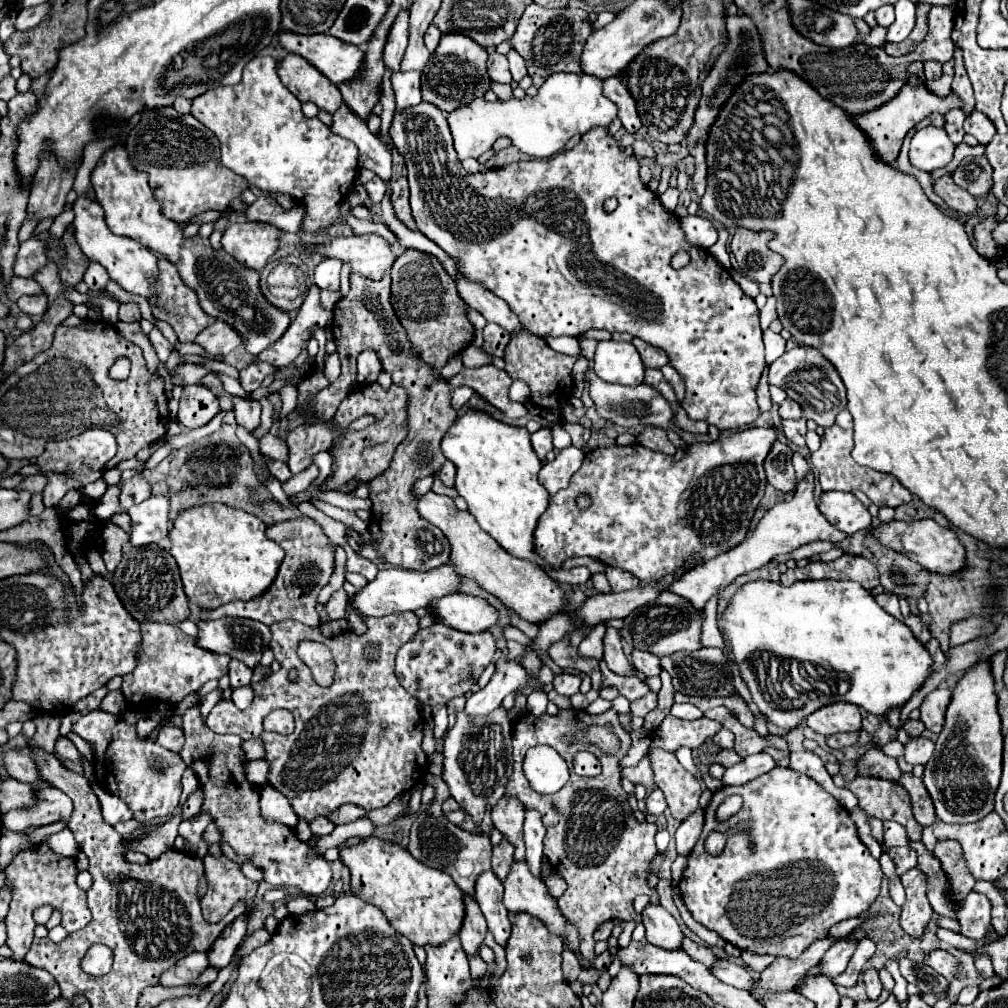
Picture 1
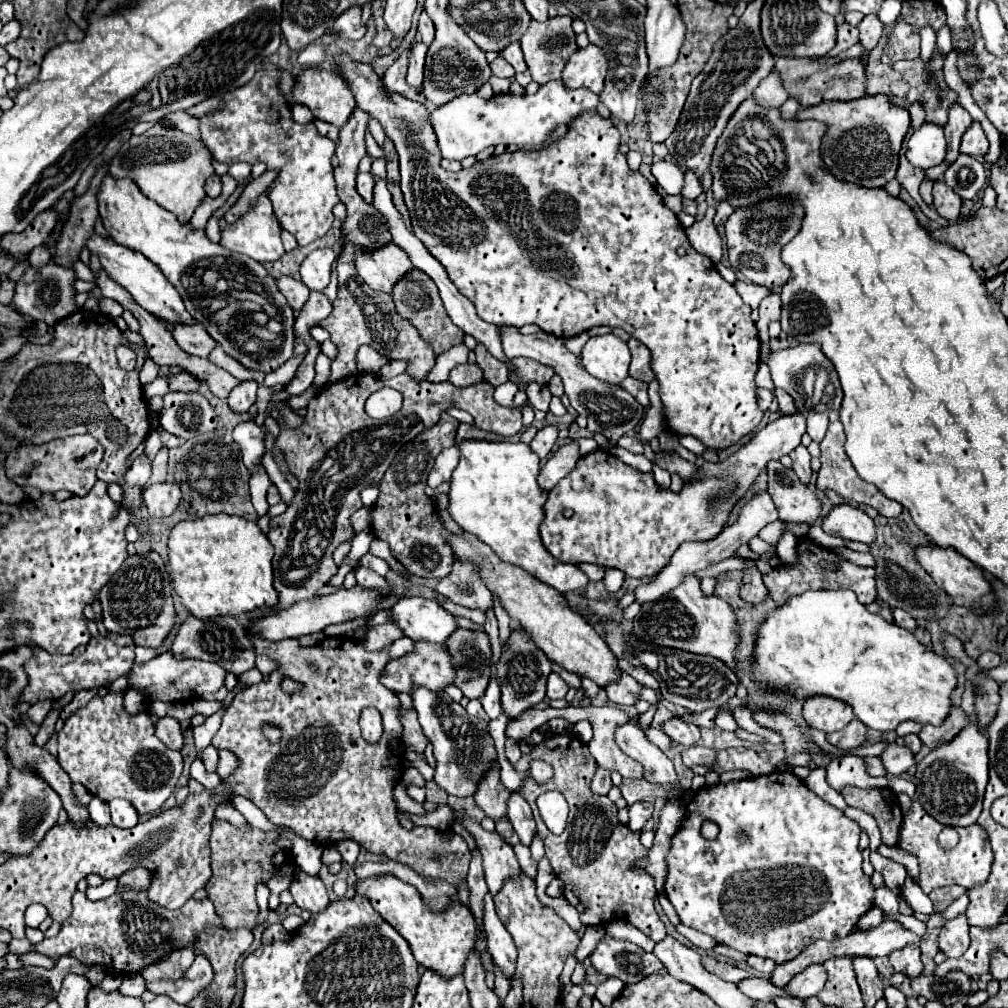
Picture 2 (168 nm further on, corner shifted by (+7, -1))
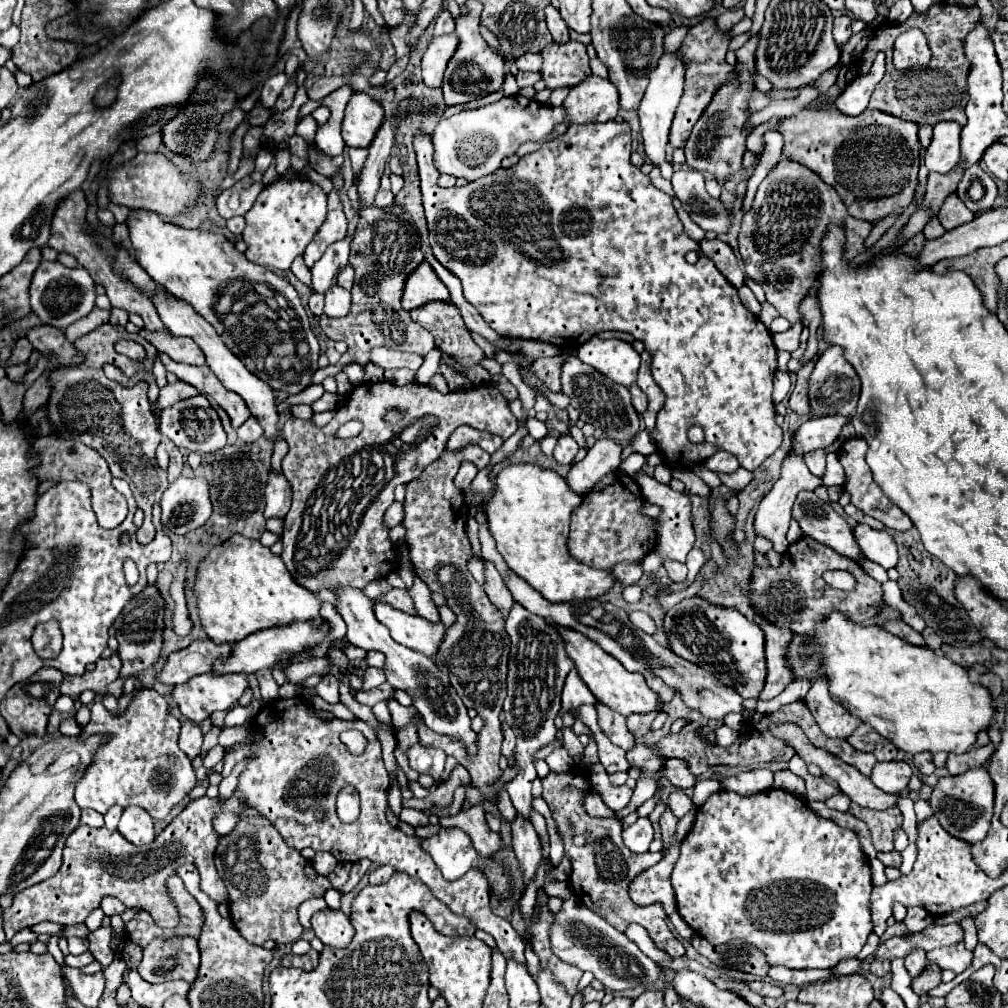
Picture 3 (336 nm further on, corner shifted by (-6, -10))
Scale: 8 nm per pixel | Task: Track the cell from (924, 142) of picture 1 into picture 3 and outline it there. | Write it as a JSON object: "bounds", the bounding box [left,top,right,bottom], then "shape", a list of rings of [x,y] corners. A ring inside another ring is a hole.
{"bounds":[925,122,961,174],"shape":[[[939,122],[933,126],[933,140],[925,150],[925,166],[931,172],[947,174],[959,162],[961,126],[957,122]]]}

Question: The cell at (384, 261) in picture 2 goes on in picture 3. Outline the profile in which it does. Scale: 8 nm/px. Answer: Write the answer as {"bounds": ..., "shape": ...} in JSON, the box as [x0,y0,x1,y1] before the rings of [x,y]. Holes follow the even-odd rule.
{"bounds":[403,262,451,310],"shape":[[[423,262],[411,278],[407,278],[407,286],[403,292],[403,308],[415,310],[429,302],[451,302],[447,286],[437,278],[435,270],[429,266],[429,262]]]}

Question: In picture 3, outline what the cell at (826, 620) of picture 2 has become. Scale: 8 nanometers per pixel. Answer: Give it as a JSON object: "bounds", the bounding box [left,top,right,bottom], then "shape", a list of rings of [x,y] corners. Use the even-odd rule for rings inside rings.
{"bounds":[813,614,995,754],"shape":[[[831,614],[831,618],[819,624],[813,644],[819,650],[819,654],[813,658],[821,662],[821,672],[829,678],[831,698],[835,698],[843,708],[847,708],[863,722],[871,724],[883,738],[891,740],[903,752],[963,754],[975,744],[977,734],[981,730],[989,730],[993,724],[995,706],[991,692],[981,684],[973,684],[963,666],[957,666],[955,662],[935,654],[929,648],[901,642],[901,638],[877,626],[859,626],[841,614]]]}

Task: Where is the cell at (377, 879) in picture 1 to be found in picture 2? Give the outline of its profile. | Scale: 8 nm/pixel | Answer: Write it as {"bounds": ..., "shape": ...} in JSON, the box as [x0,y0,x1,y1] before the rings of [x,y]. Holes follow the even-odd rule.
{"bounds":[354,873,476,977],"shape":[[[382,873],[382,875],[368,877],[368,879],[356,879],[354,891],[356,895],[368,897],[372,907],[382,915],[382,919],[388,921],[408,941],[420,965],[430,967],[446,977],[462,973],[466,953],[474,947],[474,941],[476,941],[476,923],[468,907],[454,901],[446,909],[434,913],[426,905],[426,901],[420,897],[414,885],[400,881],[392,873]]]}

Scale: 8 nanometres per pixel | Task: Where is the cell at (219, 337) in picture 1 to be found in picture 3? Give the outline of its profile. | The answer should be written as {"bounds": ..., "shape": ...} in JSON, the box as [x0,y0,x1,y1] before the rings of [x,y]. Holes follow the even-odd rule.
{"bounds":[138,329,205,366],"shape":[[[141,329],[138,334],[145,338],[147,342],[151,342],[157,348],[157,352],[167,354],[175,362],[193,364],[193,366],[205,366],[203,352],[189,338],[179,338],[179,336],[171,334],[169,330],[148,332],[145,329]]]}

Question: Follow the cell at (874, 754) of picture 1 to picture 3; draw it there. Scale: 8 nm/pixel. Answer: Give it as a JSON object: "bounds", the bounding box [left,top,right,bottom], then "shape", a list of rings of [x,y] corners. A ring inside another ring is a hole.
{"bounds":[915,800,933,824],"shape":[[[917,800],[917,802],[915,802],[915,816],[917,816],[917,824],[925,822],[927,816],[931,818],[931,816],[933,816],[933,808],[929,806],[929,802],[925,802],[925,800]]]}

